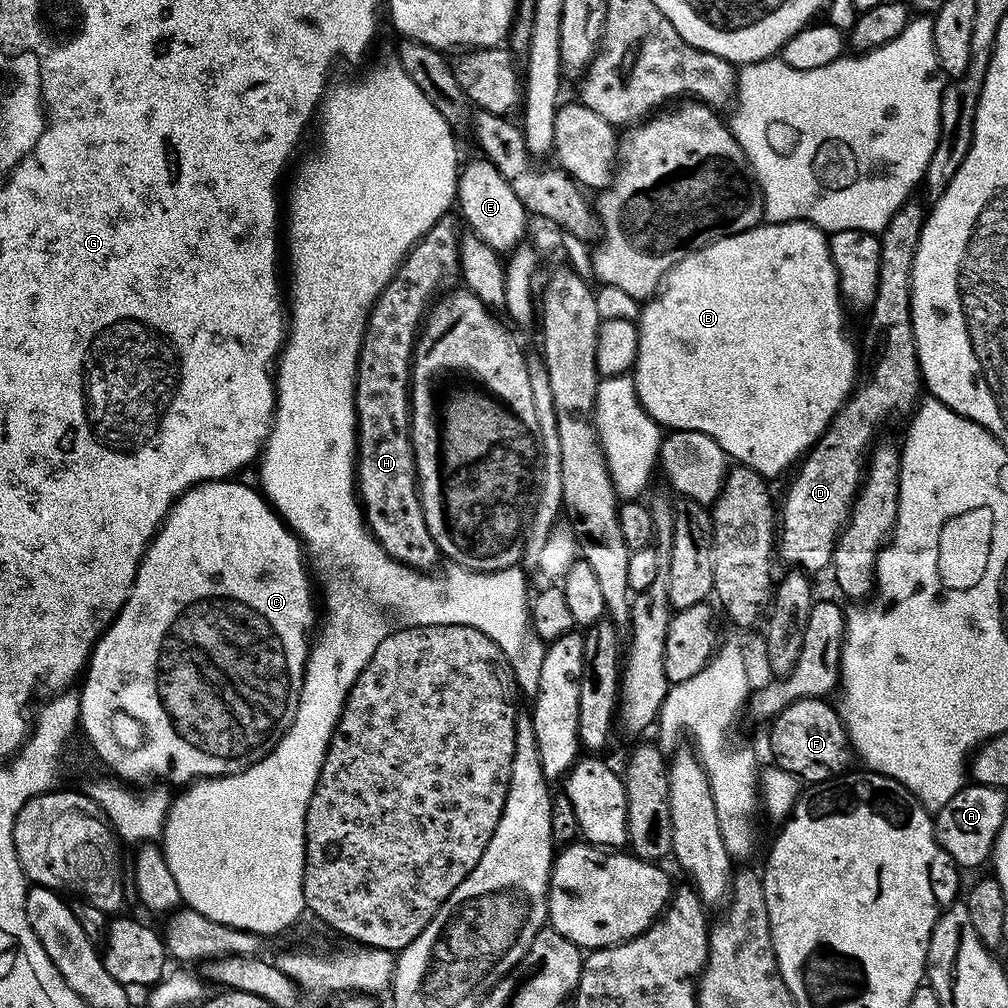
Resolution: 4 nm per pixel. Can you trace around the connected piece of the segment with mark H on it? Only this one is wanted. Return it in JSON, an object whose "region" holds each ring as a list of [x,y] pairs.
{"region":[[[449,214],[436,222],[408,252],[369,313],[364,345],[356,365],[356,486],[364,519],[376,541],[392,557],[421,570],[435,569],[442,553],[426,524],[420,486],[416,483],[410,403],[412,354],[430,305],[441,293],[451,289],[455,280],[461,279],[461,237],[461,221]]]}

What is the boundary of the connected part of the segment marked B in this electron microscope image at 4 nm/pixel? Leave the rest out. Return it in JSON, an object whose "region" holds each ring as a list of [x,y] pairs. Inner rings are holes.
{"region":[[[791,220],[785,224],[761,222],[745,232],[724,236],[679,260],[664,277],[660,291],[639,309],[639,352],[634,365],[637,398],[661,429],[678,432],[698,430],[714,438],[714,442],[718,442],[718,446],[722,446],[724,453],[737,465],[753,468],[765,478],[780,476],[815,446],[858,383],[858,348],[852,345],[848,337],[844,308],[846,304],[840,295],[840,275],[832,261],[824,229],[806,220]]]}

